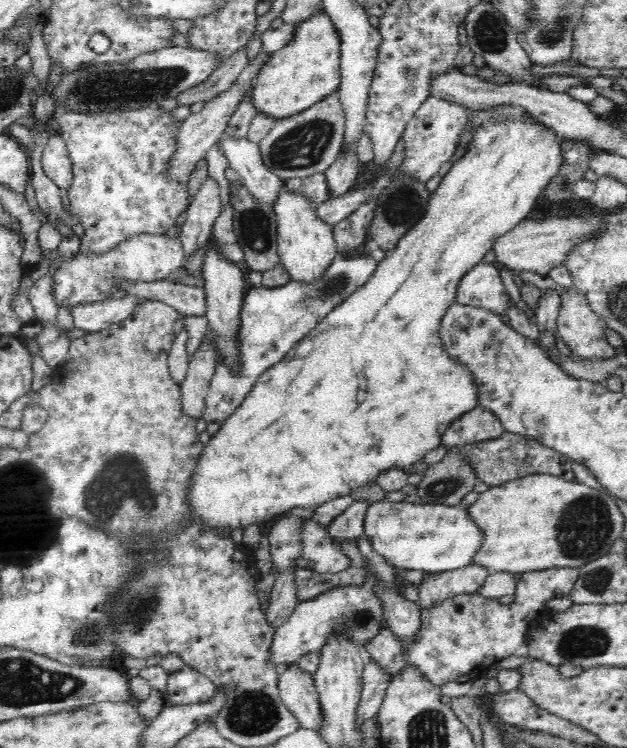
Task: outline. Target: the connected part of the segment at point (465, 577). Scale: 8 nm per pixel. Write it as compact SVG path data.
M474 563L446 572L426 572L417 586L419 604L430 608L454 595L478 593L489 574L488 568Z

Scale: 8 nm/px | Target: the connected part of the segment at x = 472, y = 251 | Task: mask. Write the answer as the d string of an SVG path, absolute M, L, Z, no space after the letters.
M506 121L505 123L488 123L475 132L473 138L465 142L457 162L451 166L448 174L441 180L439 187L430 197L430 206L423 221L418 222L406 236L404 236L394 251L389 252L378 264L374 275L364 287L356 289L346 300L341 301L317 324L316 328L300 341L295 356L284 358L267 368L254 382L252 390L244 402L223 422L205 444L192 478L191 493L187 496L191 504L193 518L199 518L206 526L215 528L246 529L252 522L267 522L280 514L286 514L291 509L311 508L324 504L332 498L346 496L360 486L373 483L376 476L390 468L400 468L416 464L433 448L441 445L442 435L447 428L458 420L460 416L475 409L479 405L478 389L469 371L462 362L454 360L446 351L442 350L439 326L442 317L455 302L458 286L462 278L473 266L482 262L484 254L494 248L498 238L513 230L521 221L532 217L540 192L548 186L548 182L556 176L562 162L560 153L560 139L552 129L542 123L524 123L524 121Z

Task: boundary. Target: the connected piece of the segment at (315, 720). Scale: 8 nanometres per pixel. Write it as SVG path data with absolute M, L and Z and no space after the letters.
M299 666L286 667L280 675L279 692L300 728L315 732L324 728L324 713L313 675Z

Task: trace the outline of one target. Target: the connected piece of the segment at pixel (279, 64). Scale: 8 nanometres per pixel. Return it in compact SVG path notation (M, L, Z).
M325 12L314 13L297 24L291 42L271 53L269 61L257 74L250 90L254 109L274 120L300 114L339 89L340 70L340 35Z

